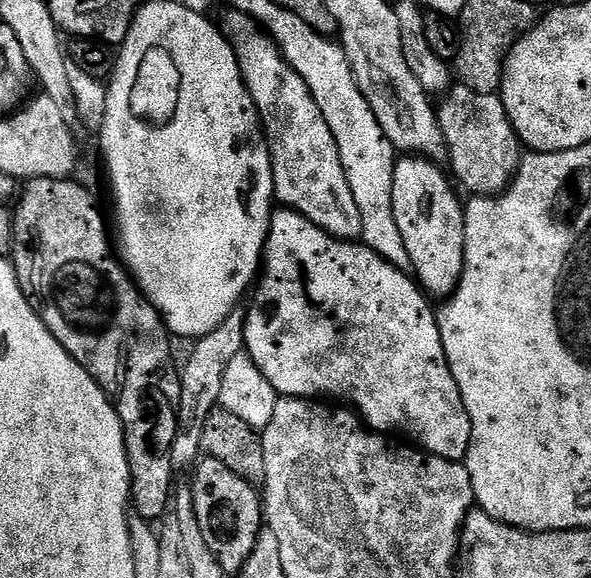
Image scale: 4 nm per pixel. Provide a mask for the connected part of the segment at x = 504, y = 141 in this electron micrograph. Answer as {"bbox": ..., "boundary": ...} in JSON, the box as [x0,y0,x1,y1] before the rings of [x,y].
{"bbox":[438,86,522,196],"boundary":[[[456,86],[441,100],[444,101],[438,104],[440,129],[444,135],[444,144],[448,148],[447,159],[452,160],[450,172],[458,184],[460,179],[459,187],[469,188],[469,193],[478,196],[495,196],[503,192],[511,184],[516,171],[520,169],[522,145],[516,137],[516,131],[512,129],[512,123],[508,121],[504,103],[501,102],[499,95],[478,94],[469,88]]]}

